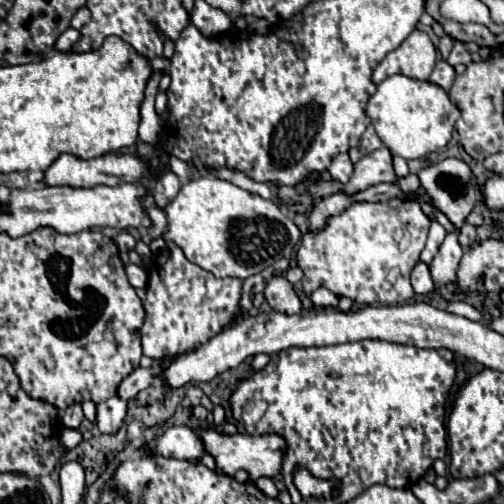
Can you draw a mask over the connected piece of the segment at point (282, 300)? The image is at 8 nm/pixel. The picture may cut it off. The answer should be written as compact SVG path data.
M283 275L273 277L265 285L263 295L265 295L265 301L271 305L273 311L287 313L287 315L293 315L293 313L301 311L301 301L299 301L295 289L291 287L291 283Z

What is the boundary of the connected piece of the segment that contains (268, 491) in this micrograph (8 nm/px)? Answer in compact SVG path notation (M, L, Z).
M261 477L261 479L255 481L255 485L257 485L257 489L263 491L267 497L277 497L277 487L275 487L275 483L273 483L271 479Z

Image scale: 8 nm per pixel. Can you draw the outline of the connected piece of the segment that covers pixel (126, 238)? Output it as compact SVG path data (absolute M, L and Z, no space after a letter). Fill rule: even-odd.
M121 231L121 233L115 237L115 243L117 243L119 251L131 251L131 249L135 249L135 239L133 239L127 231Z

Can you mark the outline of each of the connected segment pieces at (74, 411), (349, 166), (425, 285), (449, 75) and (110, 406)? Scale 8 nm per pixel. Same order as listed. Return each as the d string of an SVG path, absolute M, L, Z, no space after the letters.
M75 403L75 405L69 405L69 407L67 407L67 411L65 411L63 417L61 417L61 423L63 423L65 427L69 427L69 429L79 429L81 419L83 419L81 405Z
M339 153L337 157L333 157L333 161L331 161L331 165L329 165L327 171L329 171L329 175L333 179L337 179L341 183L347 183L349 177L351 177L351 173L353 173L353 163L351 163L351 159L349 159L347 153Z
M417 263L413 273L411 273L411 285L415 289L415 293L419 295L427 295L429 291L433 291L433 279L429 273L429 267L425 263Z
M441 59L441 61L437 61L437 65L435 65L429 81L435 83L435 85L439 85L439 87L443 87L445 91L449 91L451 85L453 85L453 81L455 81L455 69L447 61Z
M111 397L97 405L97 427L101 433L117 433L127 415L127 401Z

